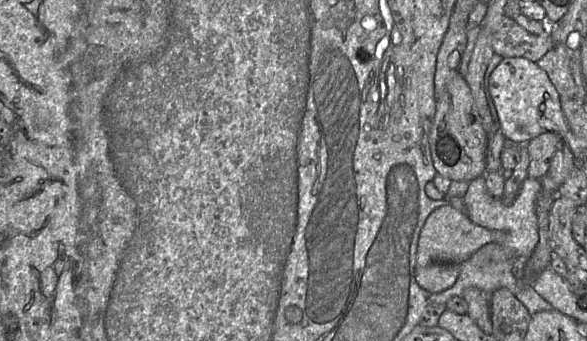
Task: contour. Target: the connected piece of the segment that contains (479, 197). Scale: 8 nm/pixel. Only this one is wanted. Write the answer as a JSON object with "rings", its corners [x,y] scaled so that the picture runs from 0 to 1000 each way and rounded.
{"rings":[[[816,516],[799,534],[797,554],[789,575],[792,587],[792,622],[809,660],[833,674],[860,672],[865,701],[864,716],[869,721],[865,739],[879,751],[882,762],[898,765],[918,707],[913,589],[922,557],[920,528],[898,522],[879,578],[869,589],[857,578],[840,578],[835,572],[826,545],[823,516]]]}

